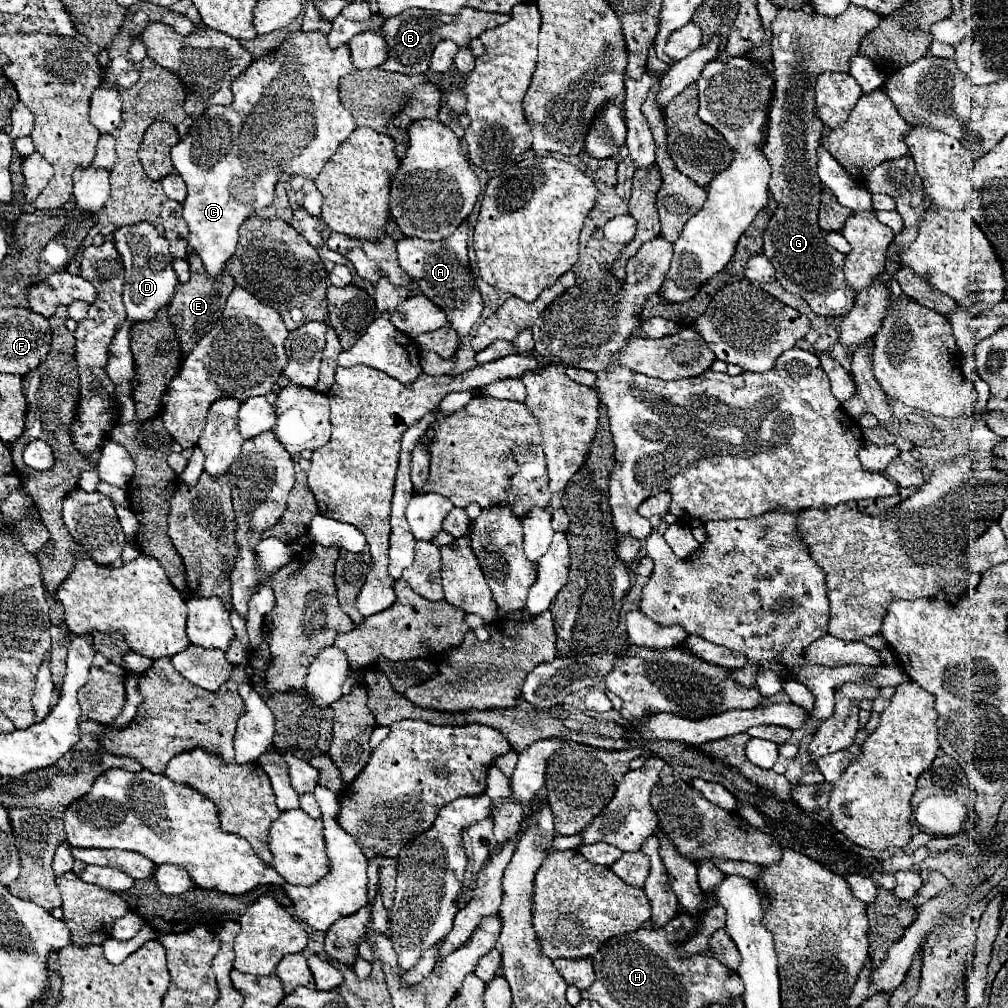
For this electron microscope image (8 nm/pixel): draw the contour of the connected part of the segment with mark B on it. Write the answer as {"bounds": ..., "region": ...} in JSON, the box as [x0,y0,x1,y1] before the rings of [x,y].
{"bounds":[381,8,509,74],"region":[[[421,8],[405,10],[399,16],[387,18],[383,22],[383,38],[387,40],[387,46],[389,46],[389,58],[381,68],[389,70],[389,72],[407,72],[407,74],[427,72],[431,54],[433,54],[435,46],[439,44],[439,40],[449,38],[457,46],[469,48],[469,42],[473,38],[479,38],[481,32],[495,28],[499,24],[505,24],[507,20],[509,20],[509,16],[505,16],[505,14],[489,14],[489,12],[479,12],[475,8],[463,8],[459,16],[425,12]]]}

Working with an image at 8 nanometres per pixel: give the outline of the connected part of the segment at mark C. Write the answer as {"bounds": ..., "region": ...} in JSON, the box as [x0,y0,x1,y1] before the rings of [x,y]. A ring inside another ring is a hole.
{"bounds":[171,30,357,276],"region":[[[293,30],[287,32],[281,46],[255,58],[251,66],[239,74],[233,84],[233,102],[229,106],[211,106],[205,110],[189,134],[179,140],[171,148],[171,162],[179,176],[187,184],[187,198],[183,202],[183,218],[189,224],[189,246],[195,250],[209,276],[221,276],[225,262],[233,256],[237,246],[237,230],[245,222],[245,218],[273,202],[273,190],[277,180],[285,176],[301,174],[307,178],[305,192],[305,210],[311,216],[321,216],[321,192],[315,188],[313,178],[319,174],[323,164],[331,158],[331,154],[345,142],[345,138],[357,128],[349,110],[339,102],[339,82],[353,72],[353,64],[349,60],[349,46],[329,48],[327,36],[321,32],[303,32]]]}

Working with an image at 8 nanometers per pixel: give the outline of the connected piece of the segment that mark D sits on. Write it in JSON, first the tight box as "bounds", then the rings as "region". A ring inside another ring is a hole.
{"bounds":[113,222,177,324],"region":[[[151,222],[121,226],[113,232],[113,244],[123,260],[125,284],[123,284],[123,302],[127,308],[127,320],[131,324],[145,322],[155,318],[157,310],[171,302],[177,286],[177,276],[173,272],[173,256],[169,254],[169,240],[157,232]]]}

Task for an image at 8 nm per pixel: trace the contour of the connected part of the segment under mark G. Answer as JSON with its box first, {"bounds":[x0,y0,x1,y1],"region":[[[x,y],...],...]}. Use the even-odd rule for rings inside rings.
{"bounds":[763,4,881,316],"region":[[[853,4],[835,18],[817,14],[817,12],[805,14],[801,10],[781,8],[777,18],[773,20],[771,50],[773,50],[775,98],[769,114],[769,136],[767,136],[767,144],[763,146],[763,154],[771,166],[769,192],[777,202],[777,212],[765,230],[763,254],[773,264],[777,282],[787,292],[801,296],[809,304],[809,308],[819,316],[845,316],[853,308],[855,292],[853,288],[849,288],[849,284],[845,284],[845,274],[843,274],[845,256],[825,242],[825,234],[817,224],[817,212],[819,212],[819,200],[821,200],[821,180],[817,176],[817,148],[819,148],[823,124],[815,118],[815,110],[813,110],[815,80],[823,72],[845,72],[847,62],[859,50],[861,38],[873,28],[877,28],[879,22],[881,22],[881,16]]]}

